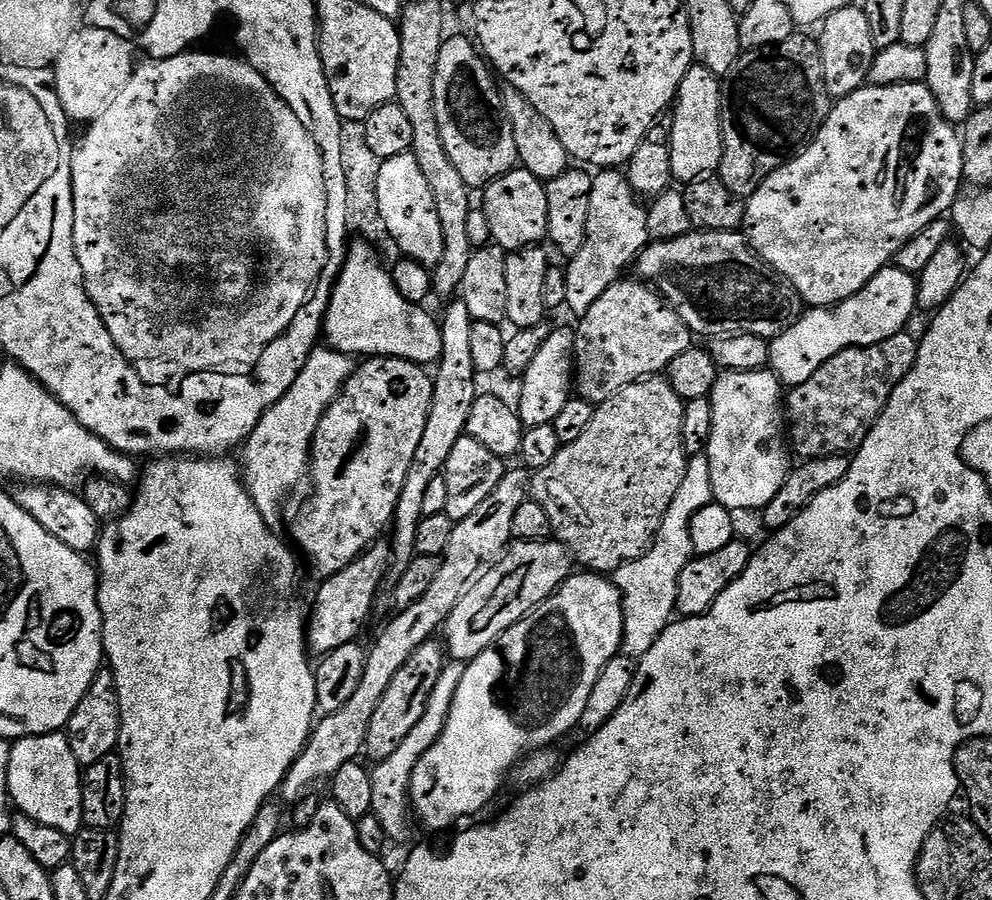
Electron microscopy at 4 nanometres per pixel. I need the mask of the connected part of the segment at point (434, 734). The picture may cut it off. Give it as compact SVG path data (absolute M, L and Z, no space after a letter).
M452 660L445 663L441 677L438 678L434 691L430 694L430 702L426 702L426 710L422 713L422 719L402 738L402 746L390 754L390 758L379 761L371 769L372 785L374 786L374 802L372 803L371 815L382 822L382 830L386 830L389 841L404 840L408 836L408 831L414 825L414 813L410 807L410 782L414 774L414 766L418 766L418 758L438 742L442 730L446 726L446 718L450 714L450 706L454 702L454 694L458 690L458 682L462 682L462 674L466 667L463 660Z

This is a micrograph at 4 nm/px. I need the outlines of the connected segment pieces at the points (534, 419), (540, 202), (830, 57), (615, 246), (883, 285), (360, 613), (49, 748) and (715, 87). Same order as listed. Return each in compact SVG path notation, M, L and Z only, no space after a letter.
M571 327L555 328L549 331L546 342L542 342L542 350L534 362L530 362L530 370L519 381L520 404L518 411L520 421L525 429L534 426L546 426L552 424L554 418L558 418L562 406L570 399L574 392L574 365L576 363L576 333Z
M517 166L483 189L482 211L490 222L492 243L503 248L505 253L517 252L523 248L535 248L545 243L548 235L548 219L544 186L545 181L539 180L525 168Z
M849 6L830 14L819 25L818 43L822 54L822 74L826 74L826 90L833 98L848 96L868 84L870 66L877 49L870 35L870 22L866 22L863 7Z
M620 170L597 171L592 177L586 242L582 242L582 250L566 264L565 305L573 312L573 317L584 316L586 310L590 310L590 306L627 273L624 271L633 267L636 257L649 243L648 210L630 186L627 175Z
M895 266L883 268L874 278L870 278L870 282L866 282L866 286L862 290L858 290L858 294L854 294L830 308L812 308L805 311L800 319L794 322L794 326L790 326L790 330L786 330L780 336L772 339L768 345L770 371L779 378L781 385L787 386L789 389L797 388L802 382L806 382L806 378L810 378L810 374L814 374L814 370L818 370L823 364L830 362L830 358L834 358L834 354L847 348L865 348L871 344L882 342L886 338L894 338L894 334L905 331L909 327L908 323L911 322L912 315L918 312L917 291L917 277Z
M377 542L371 548L367 548L362 555L346 570L338 574L327 577L323 581L317 596L316 605L312 608L312 616L306 620L306 643L308 651L313 657L319 658L330 654L330 650L338 650L338 646L357 643L361 639L360 631L368 624L368 619L372 616L372 607L376 604L376 595L380 592L380 587L384 584L384 579L388 576L388 571L393 571L394 557L392 555L392 546L388 542Z
M65 733L19 737L13 744L7 768L8 795L15 809L36 822L73 837L84 826L83 771Z
M698 62L682 78L682 86L678 86L678 94L671 109L672 124L667 139L670 150L670 166L673 181L687 186L695 180L711 177L722 162L724 139L722 138L722 80L706 66Z

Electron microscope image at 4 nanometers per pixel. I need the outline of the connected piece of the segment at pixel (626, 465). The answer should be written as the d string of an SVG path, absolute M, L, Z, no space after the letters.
M649 378L639 380L614 394L614 398L606 398L606 402L595 405L591 409L592 417L587 424L586 430L582 430L582 435L575 442L561 444L558 454L554 457L554 462L550 466L535 469L534 475L530 480L530 496L546 510L546 516L552 523L552 531L555 539L568 549L569 553L577 561L580 560L585 569L597 574L615 574L626 562L634 562L642 558L650 549L652 543L656 541L658 530L662 526L662 518L666 518L666 510L670 510L670 502L674 502L674 494L678 494L678 486L682 486L682 474L686 474L689 455L684 451L682 442L682 416L684 414L685 401L674 394L674 390L669 386L667 379Z

